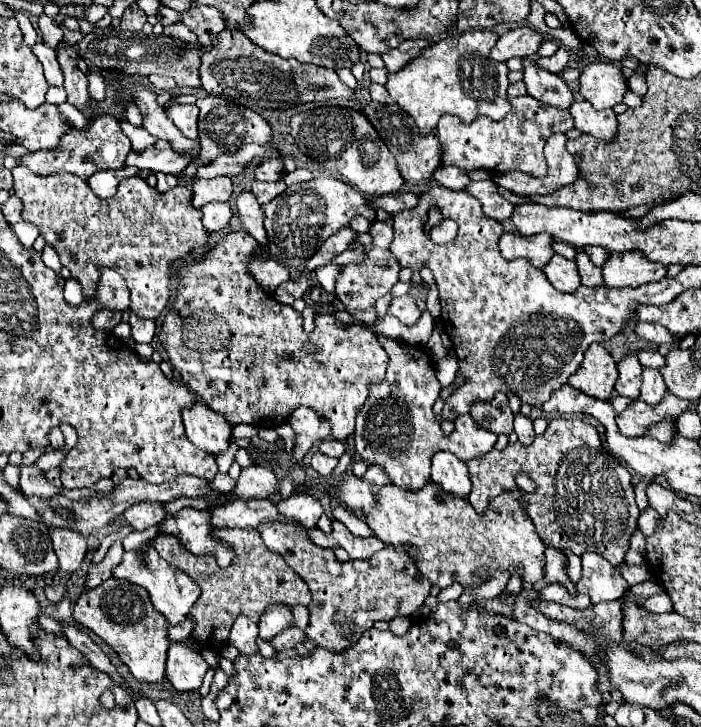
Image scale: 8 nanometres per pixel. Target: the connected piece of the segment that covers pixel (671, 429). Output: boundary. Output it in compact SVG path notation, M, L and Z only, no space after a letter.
M665 417L663 421L647 427L645 431L645 437L651 437L651 439L657 439L659 443L665 443L665 445L671 445L673 437L677 435L677 425L675 425L675 419L673 417Z

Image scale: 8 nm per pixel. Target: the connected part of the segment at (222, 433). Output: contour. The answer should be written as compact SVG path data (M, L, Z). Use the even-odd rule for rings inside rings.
M195 401L191 407L185 407L181 415L187 439L193 445L205 449L211 455L219 455L229 447L231 425L221 413L213 411L201 401Z

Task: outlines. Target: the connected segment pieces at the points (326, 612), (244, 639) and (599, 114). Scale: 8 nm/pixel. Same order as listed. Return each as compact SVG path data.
M279 521L261 523L259 533L261 533L263 543L271 551L283 555L283 559L287 559L287 565L309 585L313 601L309 603L309 627L305 629L305 633L311 641L315 641L319 647L327 651L345 651L347 647L351 647L351 643L359 639L359 635L363 635L363 631L371 629L377 619L391 621L397 615L411 615L429 597L429 591L431 591L429 579L425 575L419 575L419 569L415 567L415 563L411 563L411 557L403 551L391 551L391 547L385 547L377 551L371 559L365 559L365 561L349 559L343 563L333 555L331 549L317 547L309 539L307 531L299 525L289 525L289 523L279 523Z
M237 617L227 639L243 655L257 653L257 625L247 617Z
M573 101L569 111L575 119L575 127L583 133L595 135L599 139L611 139L617 131L617 117L613 109L595 111L587 101Z

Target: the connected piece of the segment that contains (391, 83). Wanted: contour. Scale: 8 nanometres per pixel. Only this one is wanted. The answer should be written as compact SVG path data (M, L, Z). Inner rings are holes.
M465 31L461 35L453 33L421 51L403 69L389 73L385 89L399 103L399 107L409 113L419 131L431 133L437 127L441 115L457 115L463 121L473 121L477 115L487 115L493 121L501 121L511 107L507 107L507 65L497 63L489 57L491 47L495 47L499 33Z

